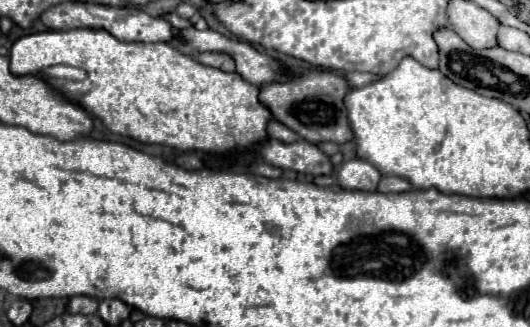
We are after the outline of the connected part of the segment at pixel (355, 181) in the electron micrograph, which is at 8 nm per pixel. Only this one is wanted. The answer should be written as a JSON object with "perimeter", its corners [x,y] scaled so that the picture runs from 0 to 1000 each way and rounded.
{"perimeter":[[[677,483],[647,495],[636,526],[640,569],[658,575],[658,581],[708,587],[715,550],[719,550],[715,520],[700,514],[700,502],[692,502],[692,489],[677,489]]]}

